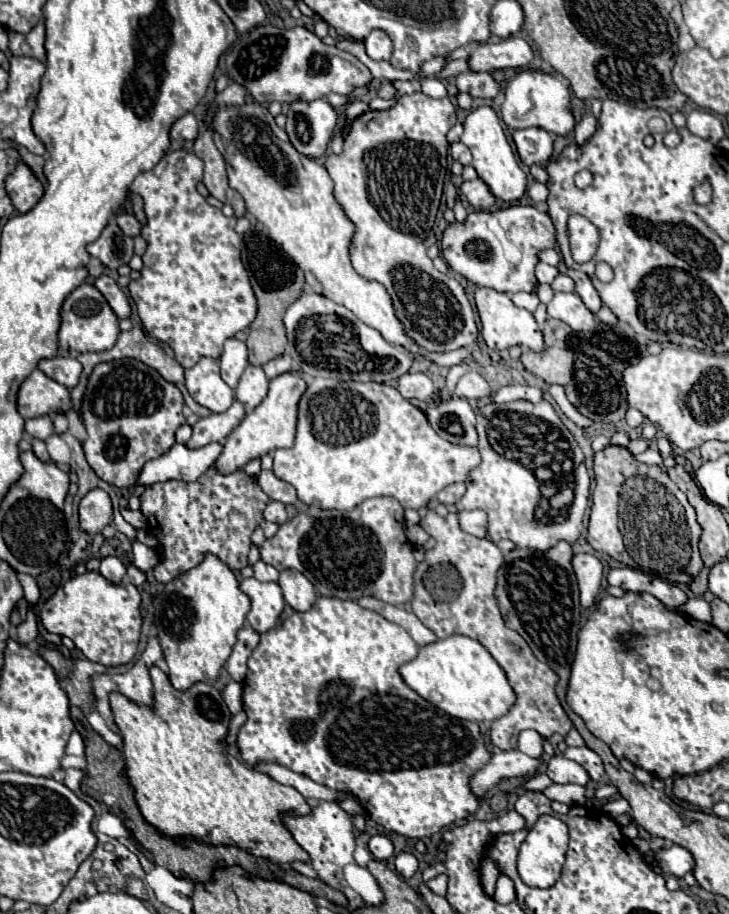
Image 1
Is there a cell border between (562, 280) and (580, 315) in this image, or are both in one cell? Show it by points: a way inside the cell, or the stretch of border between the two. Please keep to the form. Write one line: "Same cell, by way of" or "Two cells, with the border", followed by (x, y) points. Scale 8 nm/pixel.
Two cells, with the border (555, 292), (575, 292)

